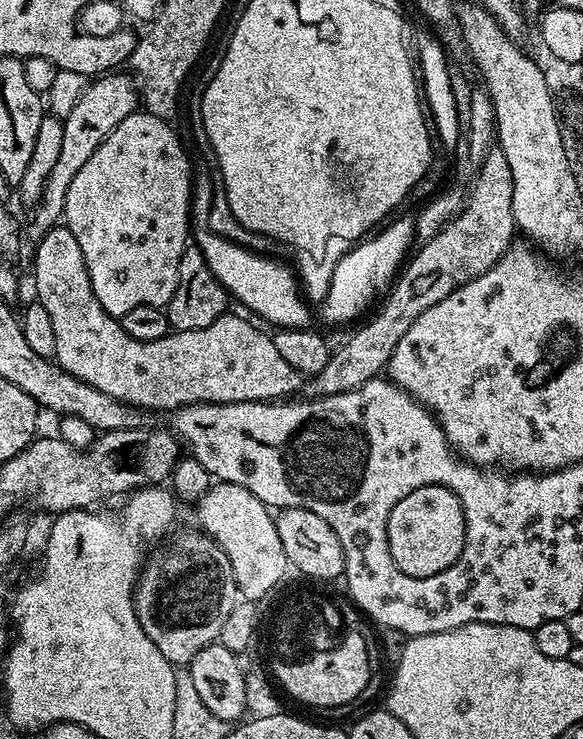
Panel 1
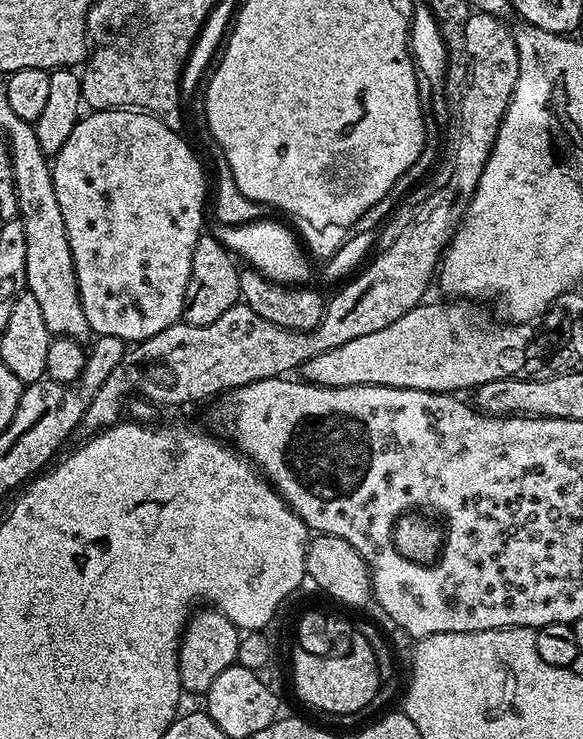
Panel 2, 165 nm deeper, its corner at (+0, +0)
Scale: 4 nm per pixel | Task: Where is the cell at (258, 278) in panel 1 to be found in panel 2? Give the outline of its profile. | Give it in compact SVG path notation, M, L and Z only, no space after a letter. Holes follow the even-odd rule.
M268 218L242 225L224 225L216 222L211 225L210 235L218 238L218 242L222 242L222 246L226 246L233 256L255 272L261 272L266 279L276 284L307 285L311 281L308 279L312 276L313 261L304 244L298 239L297 233L287 223L284 224Z

